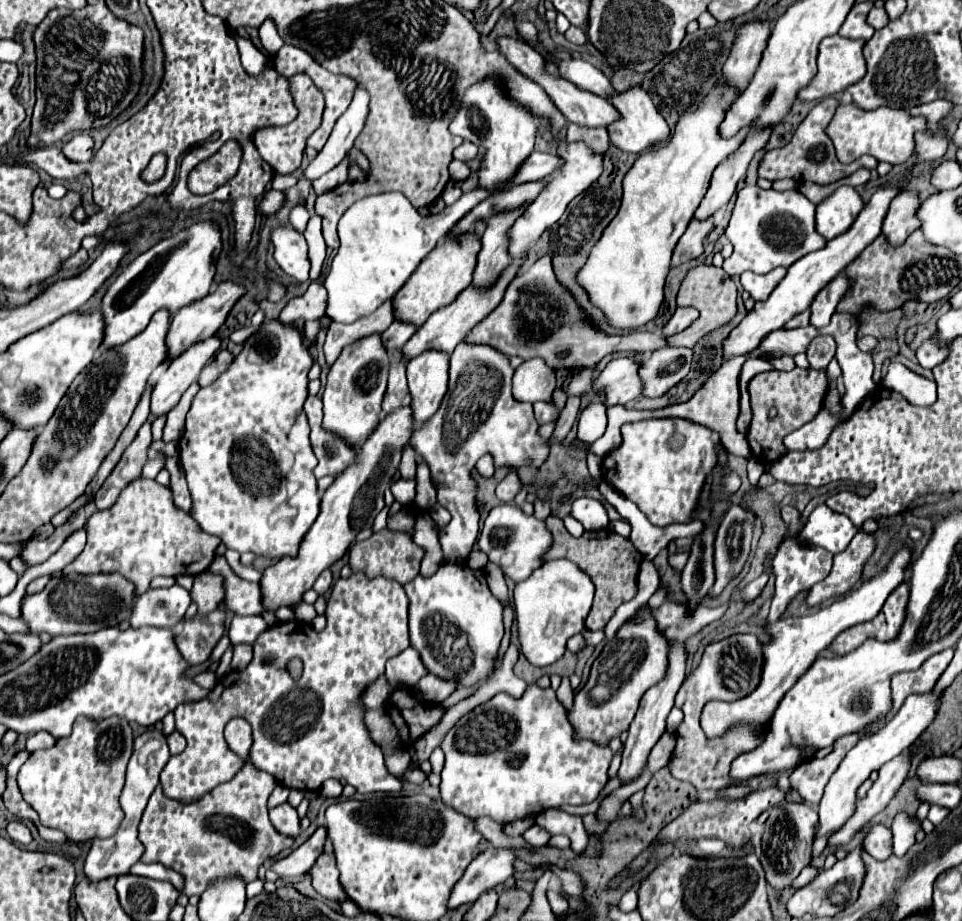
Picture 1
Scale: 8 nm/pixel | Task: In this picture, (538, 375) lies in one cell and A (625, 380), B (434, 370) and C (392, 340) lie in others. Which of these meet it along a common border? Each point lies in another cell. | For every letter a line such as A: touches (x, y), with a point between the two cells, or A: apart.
A: apart
B: apart
C: apart

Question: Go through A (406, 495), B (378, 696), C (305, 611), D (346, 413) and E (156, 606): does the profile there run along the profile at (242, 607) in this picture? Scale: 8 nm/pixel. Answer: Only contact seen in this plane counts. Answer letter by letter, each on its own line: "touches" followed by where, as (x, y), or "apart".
A: apart
B: apart
C: apart
D: apart
E: apart

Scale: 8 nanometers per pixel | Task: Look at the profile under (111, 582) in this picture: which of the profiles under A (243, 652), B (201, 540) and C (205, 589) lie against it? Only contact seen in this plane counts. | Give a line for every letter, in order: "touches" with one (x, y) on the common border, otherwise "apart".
A: apart
B: touches (105, 571)
C: apart

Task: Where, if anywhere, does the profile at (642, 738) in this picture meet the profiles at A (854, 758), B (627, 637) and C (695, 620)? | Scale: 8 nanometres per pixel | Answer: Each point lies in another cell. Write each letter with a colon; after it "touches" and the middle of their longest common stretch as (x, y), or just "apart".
A: apart
B: touches (651, 686)
C: touches (679, 640)

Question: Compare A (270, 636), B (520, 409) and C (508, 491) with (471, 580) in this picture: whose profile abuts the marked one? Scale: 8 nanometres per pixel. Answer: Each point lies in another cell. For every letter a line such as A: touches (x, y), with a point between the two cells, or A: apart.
A: touches (407, 614)
B: touches (454, 562)
C: apart

